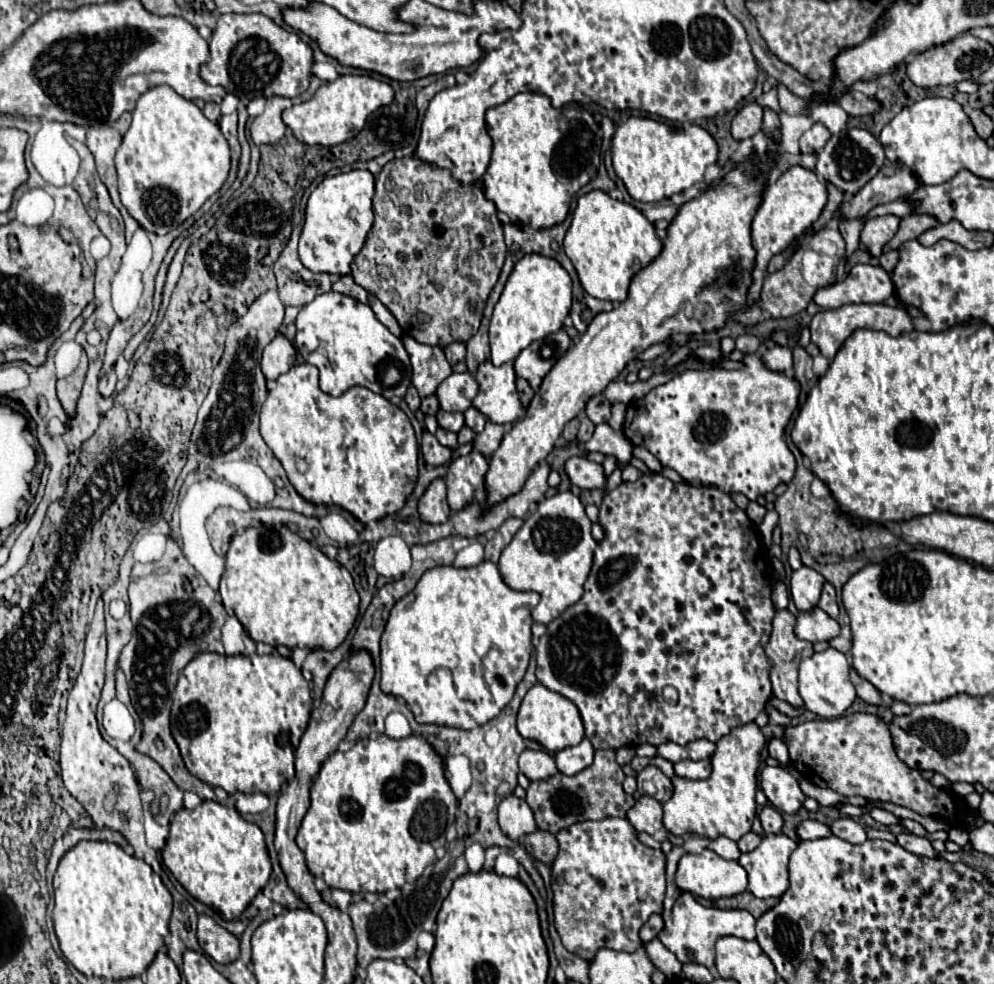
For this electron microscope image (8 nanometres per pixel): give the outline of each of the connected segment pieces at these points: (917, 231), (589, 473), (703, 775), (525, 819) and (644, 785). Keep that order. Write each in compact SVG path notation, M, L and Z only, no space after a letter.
M907 215L901 219L901 227L895 235L895 239L891 239L891 243L887 243L883 247L883 251L891 251L891 249L899 249L905 241L909 239L917 239L921 233L925 233L927 229L935 227L935 219L931 219L929 215Z
M573 457L565 463L565 471L573 485L581 489L605 489L607 475L599 463L589 461L587 457Z
M701 759L701 761L679 761L675 763L675 775L679 777L685 777L685 779L693 779L693 781L699 781L699 779L707 779L711 773L711 761L709 759Z
M507 795L499 803L499 825L503 833L515 841L519 841L523 835L537 829L533 811L529 809L525 799L519 799L515 795Z
M645 767L637 775L637 791L641 795L651 795L659 803L665 803L673 795L673 783L657 767Z

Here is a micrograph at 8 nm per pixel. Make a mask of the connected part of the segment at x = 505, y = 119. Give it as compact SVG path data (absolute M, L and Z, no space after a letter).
M529 91L517 93L509 101L491 107L485 121L493 139L491 163L483 175L485 197L491 199L497 209L511 219L511 223L525 223L533 229L563 223L573 195L591 181L591 159L597 155L595 149L601 147L599 133L595 131L593 141L585 119L579 117L579 111L567 107L555 109L549 97Z

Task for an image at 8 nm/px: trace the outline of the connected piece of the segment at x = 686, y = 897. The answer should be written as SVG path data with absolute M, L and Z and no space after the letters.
M681 893L673 905L671 919L665 921L663 931L659 933L659 941L675 953L681 963L701 963L705 967L713 967L715 963L715 941L719 937L733 935L733 937L751 937L755 939L755 917L747 915L747 911L739 909L717 909L717 907L703 907L697 903L691 893Z

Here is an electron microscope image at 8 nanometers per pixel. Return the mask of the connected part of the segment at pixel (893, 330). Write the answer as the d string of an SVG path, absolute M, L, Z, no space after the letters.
M885 303L879 305L843 305L837 309L829 309L829 311L819 311L809 329L811 329L811 341L821 349L821 355L825 355L827 359L833 359L835 353L843 347L843 343L847 341L847 337L855 331L855 329L879 329L885 331L893 337L901 335L901 333L909 333L913 329L913 319L907 315L907 311L903 311L901 307L889 307Z

